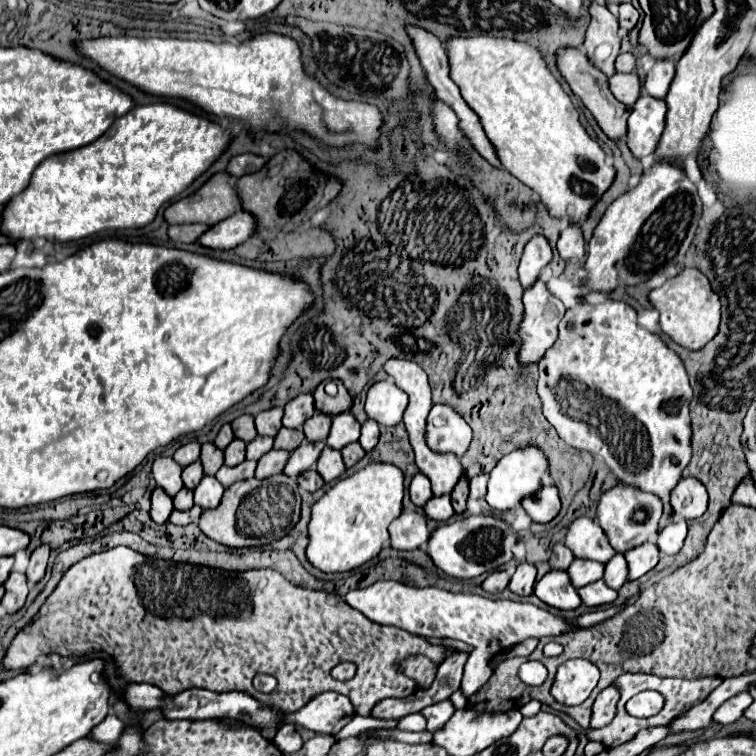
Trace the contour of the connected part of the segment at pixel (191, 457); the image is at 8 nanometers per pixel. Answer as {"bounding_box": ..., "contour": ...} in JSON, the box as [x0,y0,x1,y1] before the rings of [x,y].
{"bounding_box":[174,441,200,467],"contour":[[[190,441],[186,445],[182,445],[176,453],[174,453],[174,461],[180,465],[180,467],[188,467],[190,463],[198,461],[200,457],[200,443],[198,441]]]}

